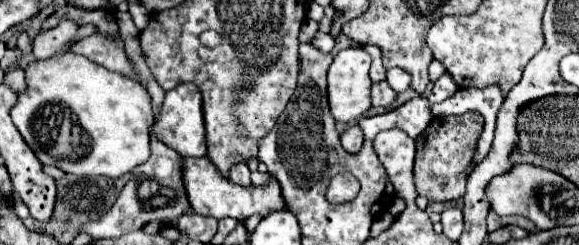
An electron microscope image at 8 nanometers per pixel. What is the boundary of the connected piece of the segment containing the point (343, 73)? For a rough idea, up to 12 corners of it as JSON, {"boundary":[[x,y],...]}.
{"boundary":[[343,49],[327,71],[335,121],[359,121],[371,107],[371,57]]}

